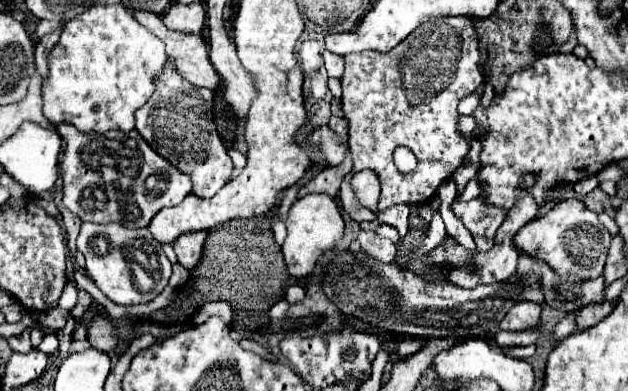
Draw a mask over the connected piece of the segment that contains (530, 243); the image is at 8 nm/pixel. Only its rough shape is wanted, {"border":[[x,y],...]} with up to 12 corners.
{"border":[[580,199],[558,201],[514,243],[564,281],[604,269],[610,233]]}

